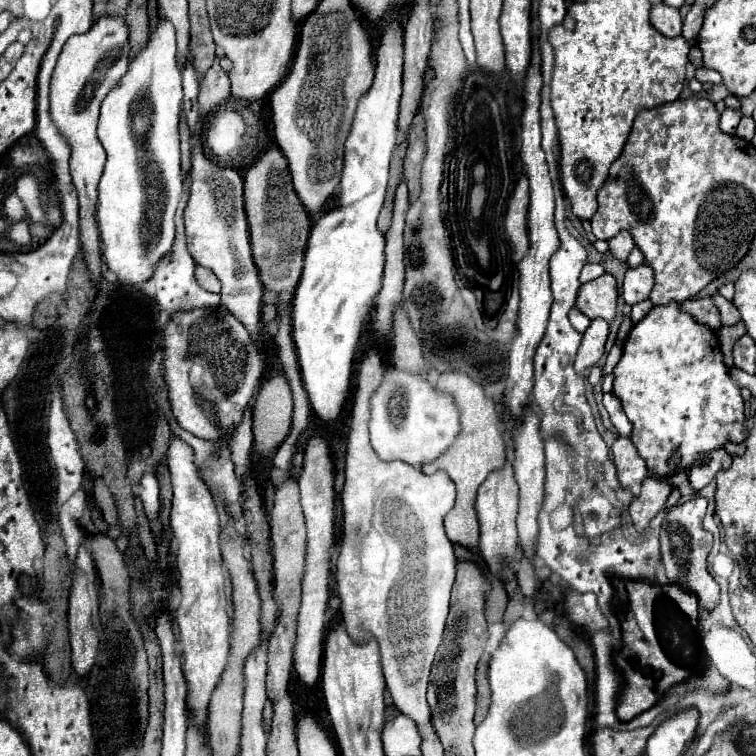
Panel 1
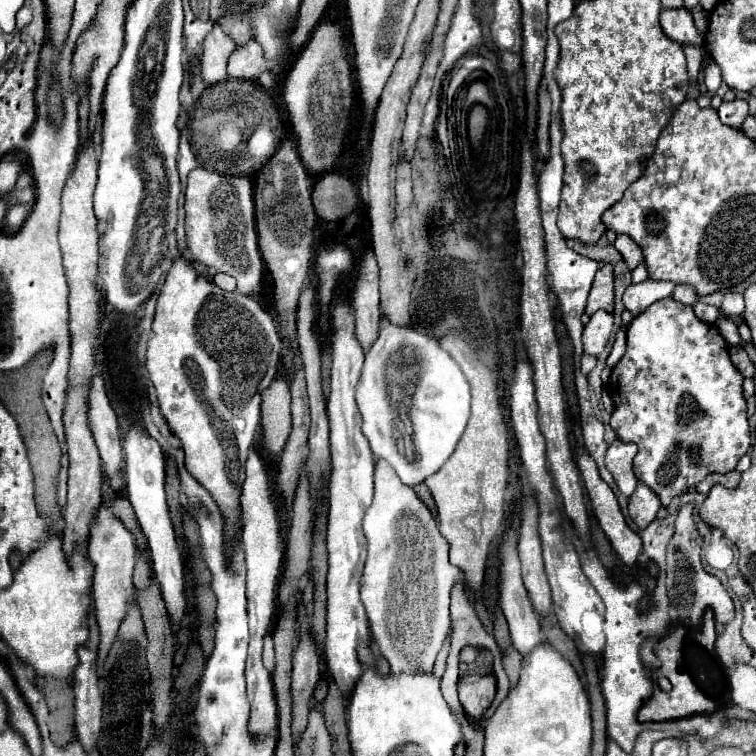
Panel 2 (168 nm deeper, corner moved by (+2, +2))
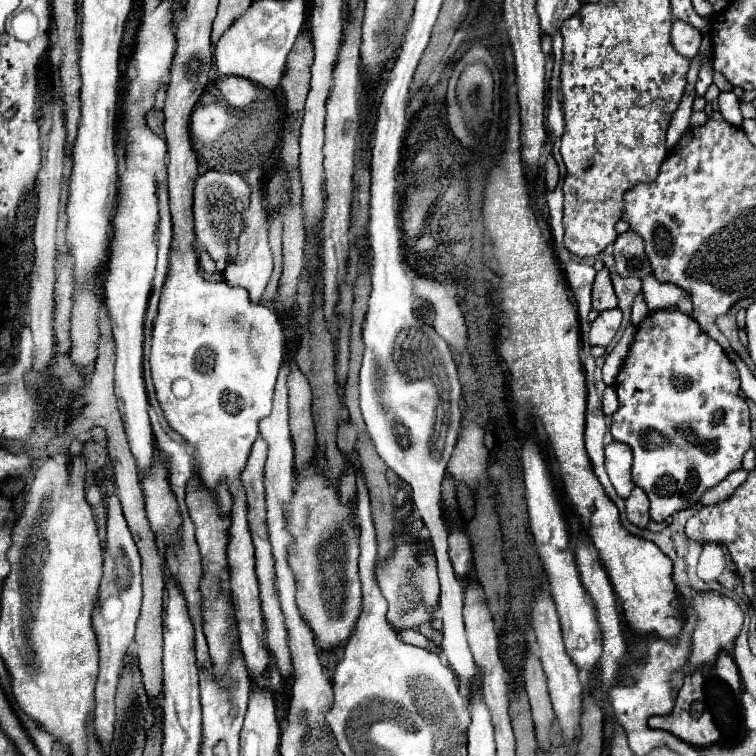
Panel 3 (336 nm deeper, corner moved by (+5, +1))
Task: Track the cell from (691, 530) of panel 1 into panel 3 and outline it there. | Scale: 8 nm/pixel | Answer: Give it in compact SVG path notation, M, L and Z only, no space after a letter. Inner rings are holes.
M704 593L704 595L696 595L694 597L694 607L700 615L696 631L694 631L694 643L692 643L692 657L690 657L690 673L696 671L696 667L702 665L712 665L716 663L716 655L720 651L732 653L734 641L740 635L742 623L744 623L744 613L738 607L736 601L732 601L730 597L724 597L720 593Z

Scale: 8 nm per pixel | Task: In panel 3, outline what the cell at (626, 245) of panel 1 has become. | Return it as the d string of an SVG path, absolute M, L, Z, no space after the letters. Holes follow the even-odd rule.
M634 231L622 233L614 243L616 271L622 277L646 277L652 273L648 257L644 253L644 241Z

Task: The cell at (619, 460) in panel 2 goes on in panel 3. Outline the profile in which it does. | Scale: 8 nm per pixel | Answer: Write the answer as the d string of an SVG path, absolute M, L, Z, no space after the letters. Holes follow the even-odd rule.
M612 441L606 447L606 469L608 469L608 477L616 489L616 493L626 499L630 495L630 491L634 489L632 483L632 449L626 443L618 443Z

